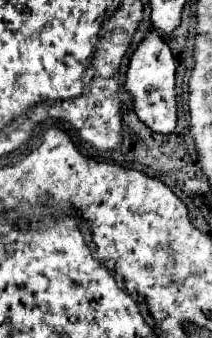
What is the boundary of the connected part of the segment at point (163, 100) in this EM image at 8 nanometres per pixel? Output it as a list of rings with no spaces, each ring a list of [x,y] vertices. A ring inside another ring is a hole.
[[[151,30],[149,36],[139,44],[131,56],[125,88],[135,100],[135,112],[145,126],[159,134],[171,134],[177,126],[177,92],[175,92],[175,58],[169,46],[161,40],[157,30]]]

